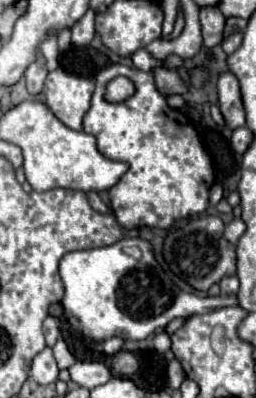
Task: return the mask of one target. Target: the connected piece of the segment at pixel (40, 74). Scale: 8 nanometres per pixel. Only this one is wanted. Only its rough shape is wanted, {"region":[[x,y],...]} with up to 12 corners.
{"region":[[39,55],[25,73],[27,91],[39,95],[47,79],[45,59]]}

